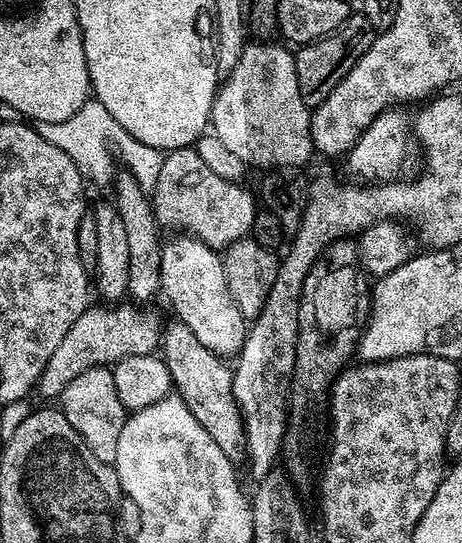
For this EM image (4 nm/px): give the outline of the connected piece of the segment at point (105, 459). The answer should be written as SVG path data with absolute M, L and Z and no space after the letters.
M91 365L90 369L80 371L70 383L64 387L60 398L62 414L72 423L76 435L88 447L100 463L113 466L116 459L116 443L120 440L120 431L124 431L124 423L128 416L128 410L116 391L116 383L109 368L100 365Z

